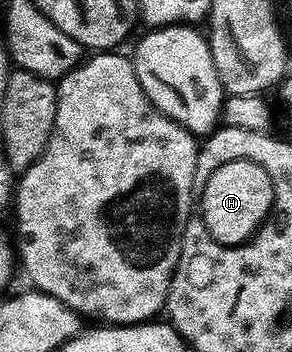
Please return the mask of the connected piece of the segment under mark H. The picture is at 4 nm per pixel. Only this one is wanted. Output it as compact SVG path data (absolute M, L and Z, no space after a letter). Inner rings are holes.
M237 159L210 172L202 202L198 205L198 216L214 241L236 246L247 242L257 232L273 201L274 191L268 172L250 159Z

